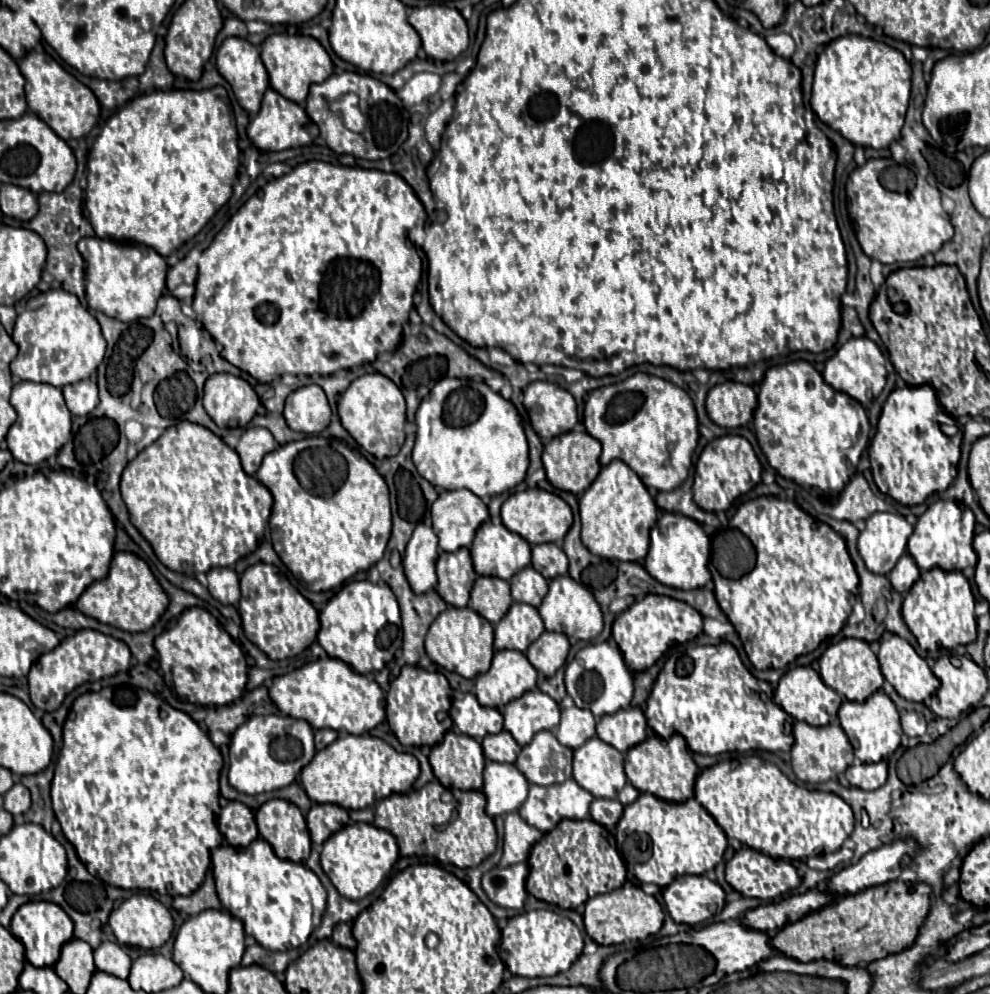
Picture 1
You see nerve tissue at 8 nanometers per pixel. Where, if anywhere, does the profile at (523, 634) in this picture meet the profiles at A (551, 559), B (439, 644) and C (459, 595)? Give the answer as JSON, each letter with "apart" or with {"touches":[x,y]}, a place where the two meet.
{"A":"apart","B":{"touches":[493,638]},"C":"apart"}

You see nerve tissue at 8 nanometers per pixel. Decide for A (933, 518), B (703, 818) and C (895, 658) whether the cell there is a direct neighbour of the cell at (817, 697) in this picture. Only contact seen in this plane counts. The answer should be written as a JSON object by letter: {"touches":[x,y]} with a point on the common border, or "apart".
{"A":"apart","B":"apart","C":"apart"}

